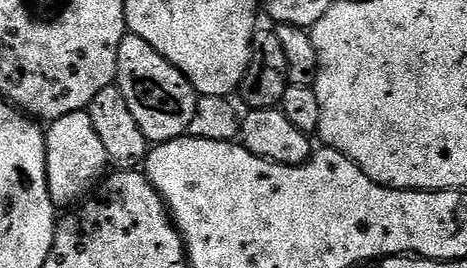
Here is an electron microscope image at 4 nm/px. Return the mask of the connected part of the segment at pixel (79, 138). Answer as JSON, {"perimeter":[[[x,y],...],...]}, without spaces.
{"perimeter":[[[86,110],[54,120],[50,127],[46,132],[46,183],[54,206],[65,209],[80,202],[94,188],[109,162]]]}

